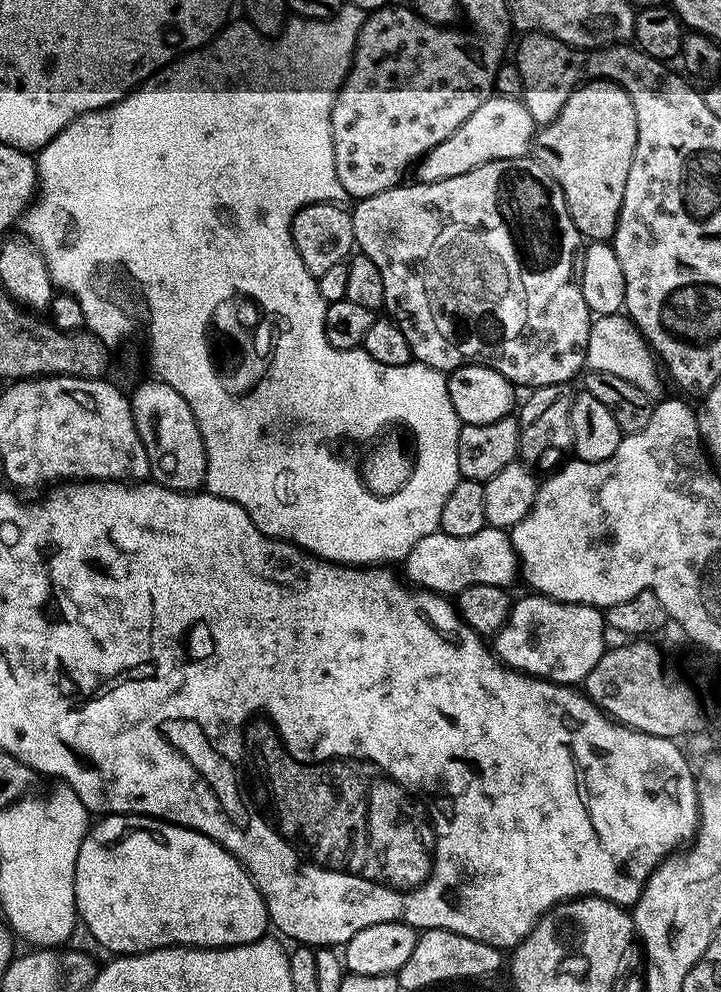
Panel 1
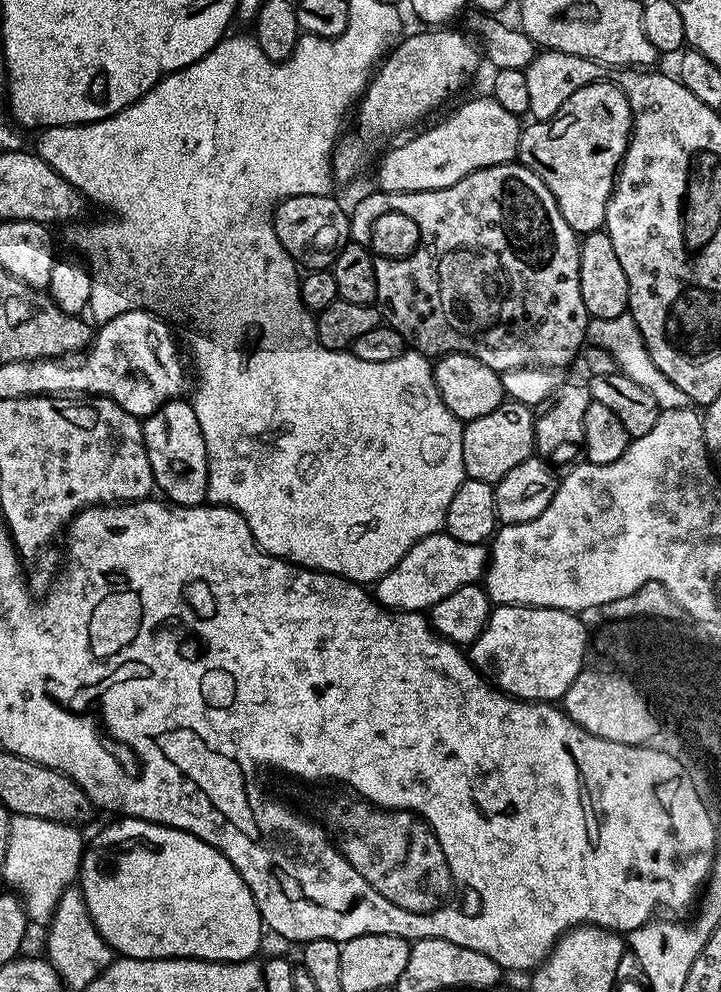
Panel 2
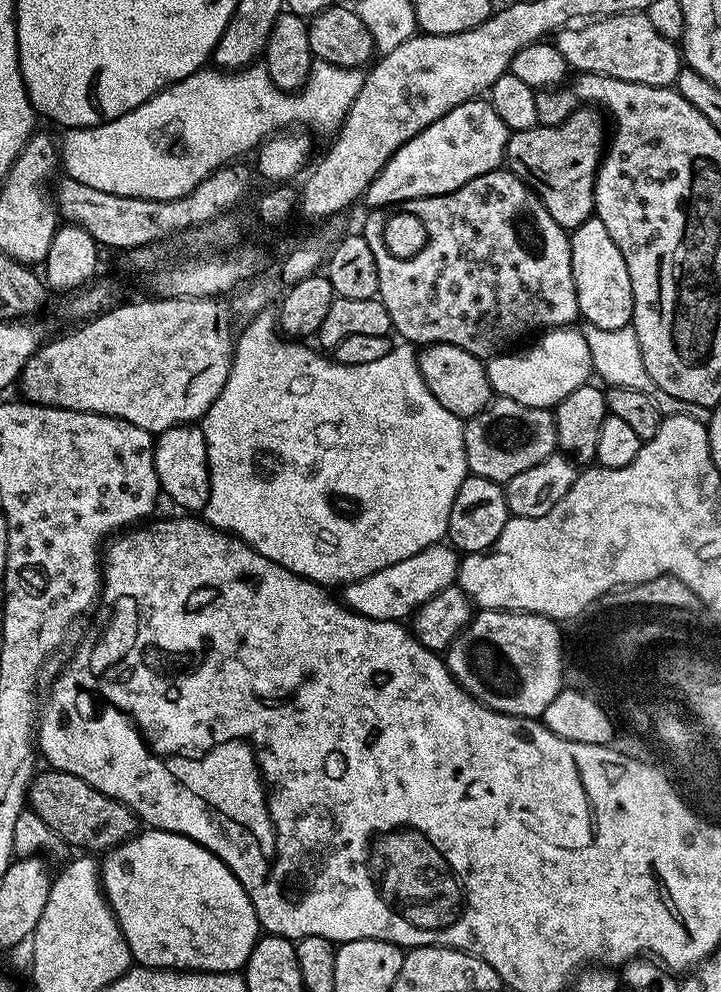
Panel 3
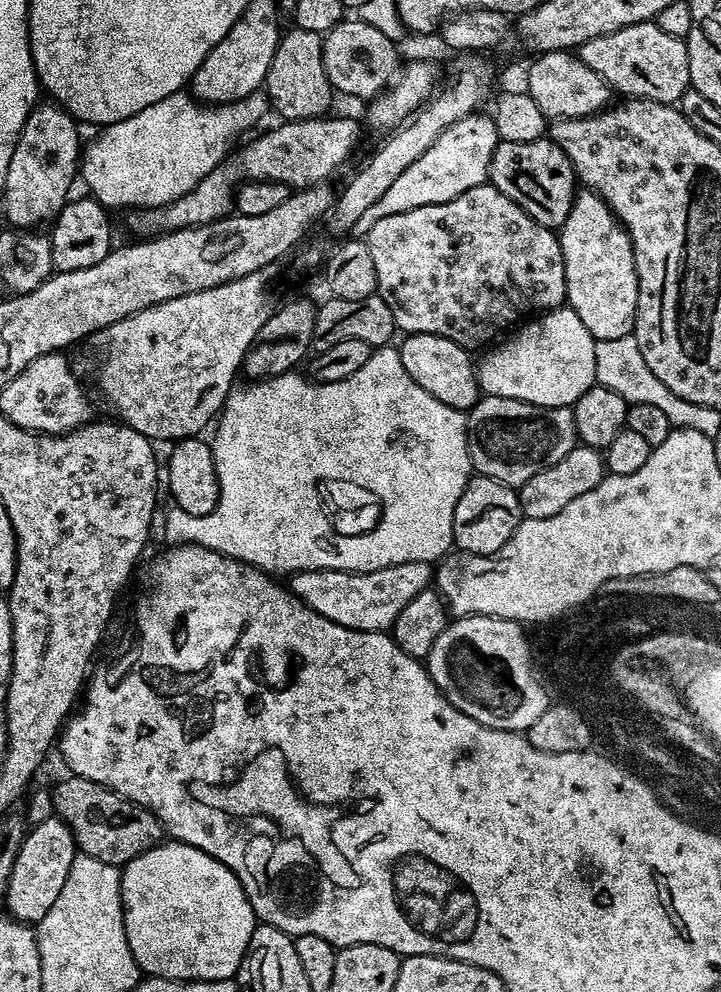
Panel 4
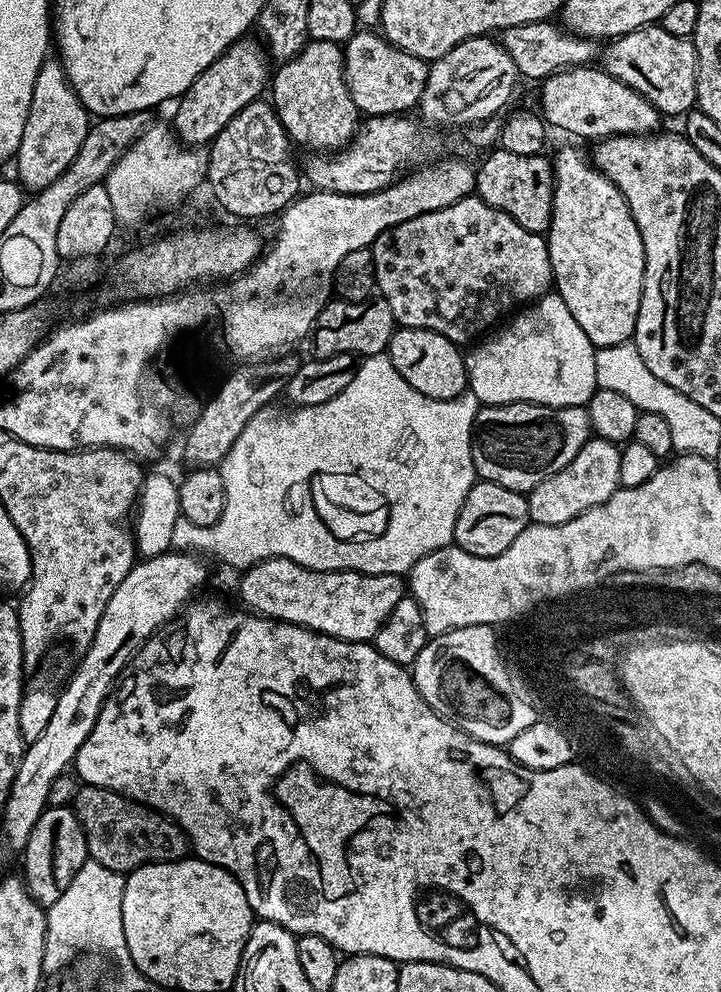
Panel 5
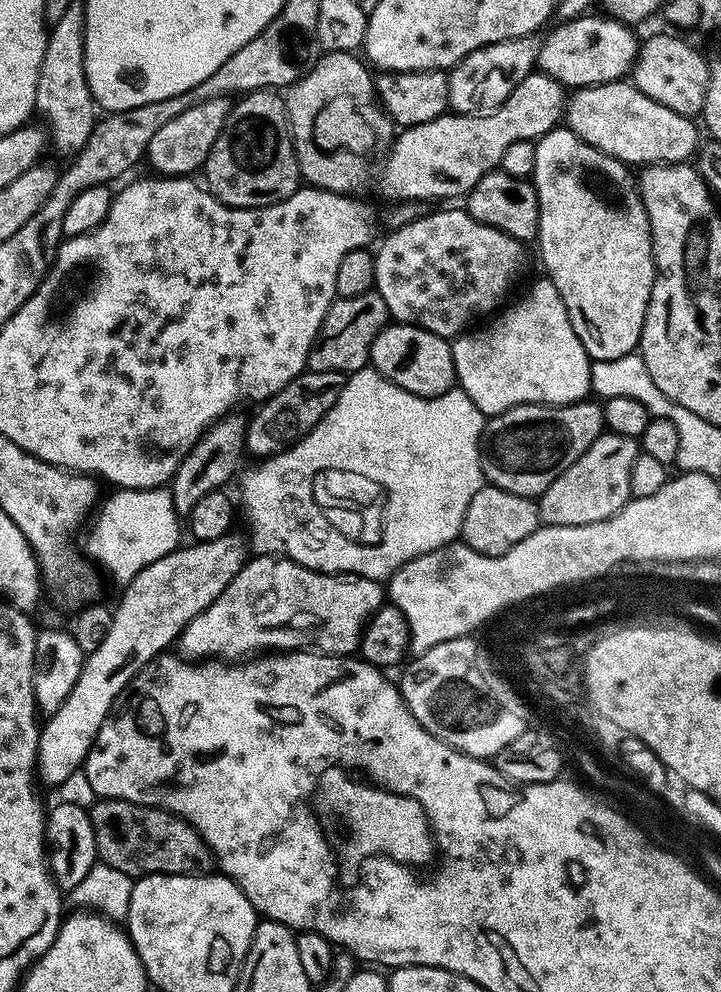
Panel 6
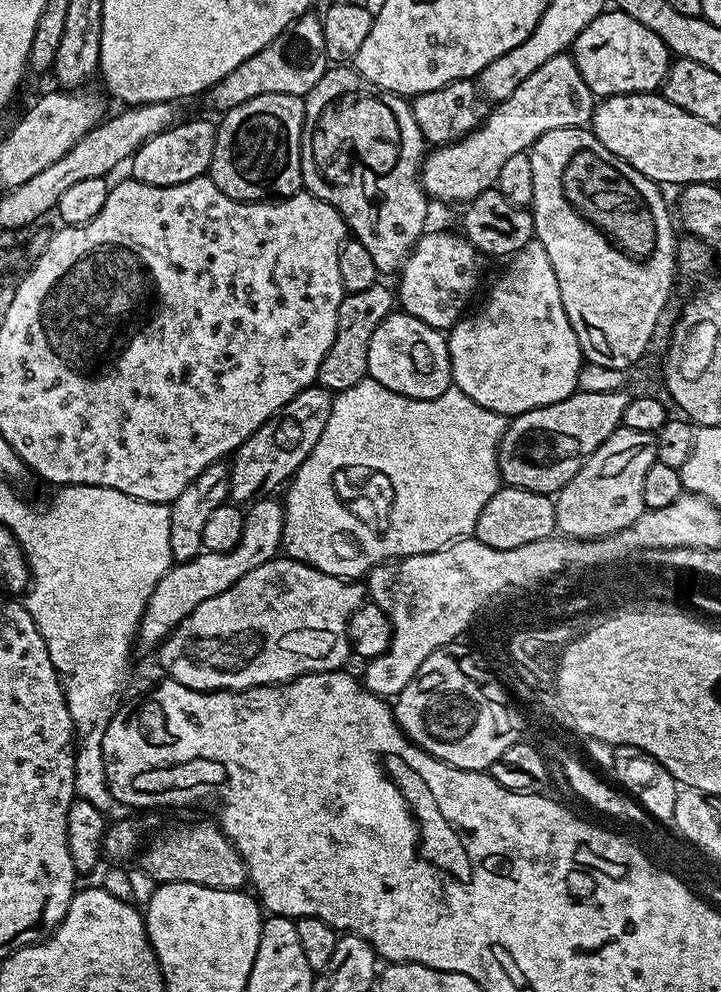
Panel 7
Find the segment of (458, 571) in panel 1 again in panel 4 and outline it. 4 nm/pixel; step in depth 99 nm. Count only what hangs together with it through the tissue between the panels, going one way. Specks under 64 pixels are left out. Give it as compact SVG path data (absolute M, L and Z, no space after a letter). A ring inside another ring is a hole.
M402 562L398 566L386 566L382 570L373 572L298 572L291 577L290 590L306 605L308 608L314 609L318 614L322 614L322 618L330 618L330 622L338 622L338 626L346 626L350 630L362 630L363 632L388 632L392 623L398 618L398 614L402 614L403 608L415 598L417 594L422 594L422 590L430 587L434 578L434 570L431 564L426 562Z

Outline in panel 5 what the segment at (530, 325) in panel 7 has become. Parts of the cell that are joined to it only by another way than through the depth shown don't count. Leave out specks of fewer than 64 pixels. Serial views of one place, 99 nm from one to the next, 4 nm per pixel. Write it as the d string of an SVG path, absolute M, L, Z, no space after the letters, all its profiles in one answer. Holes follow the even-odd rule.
M555 294L541 296L523 310L517 311L507 323L485 335L472 347L467 349L464 357L464 365L468 371L467 391L481 405L545 404L551 408L578 408L587 405L588 400L596 393L596 348L590 338L586 338L582 326L574 322L574 314L570 314L566 302L562 302L562 298Z

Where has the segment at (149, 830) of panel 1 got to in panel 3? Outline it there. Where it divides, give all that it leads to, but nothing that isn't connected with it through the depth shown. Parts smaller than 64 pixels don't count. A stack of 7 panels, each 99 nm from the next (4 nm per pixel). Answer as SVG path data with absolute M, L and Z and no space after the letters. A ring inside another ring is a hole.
M160 828L137 831L136 835L128 839L126 843L119 844L117 848L109 848L107 852L103 853L102 859L99 861L99 876L104 896L117 918L117 924L121 928L126 945L129 946L132 959L141 968L171 968L185 972L239 973L247 964L257 940L262 935L260 919L256 917L254 906L235 874L210 849L204 848L198 842L194 842L177 832L164 832Z

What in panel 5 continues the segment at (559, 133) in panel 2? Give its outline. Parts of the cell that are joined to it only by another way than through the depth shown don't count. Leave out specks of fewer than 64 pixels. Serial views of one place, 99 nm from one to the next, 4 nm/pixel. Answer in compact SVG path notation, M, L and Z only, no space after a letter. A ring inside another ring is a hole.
M497 147L476 168L475 195L490 206L510 214L518 226L531 232L547 233L552 221L552 203L554 202L554 170L547 155L523 157L510 150Z

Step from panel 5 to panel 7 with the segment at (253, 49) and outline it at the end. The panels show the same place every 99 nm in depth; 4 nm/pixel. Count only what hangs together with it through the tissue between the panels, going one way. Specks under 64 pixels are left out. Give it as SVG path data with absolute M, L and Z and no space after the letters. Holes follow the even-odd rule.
M208 120L177 122L162 134L152 136L130 161L131 179L146 186L178 186L205 175L211 169L216 141L216 124Z

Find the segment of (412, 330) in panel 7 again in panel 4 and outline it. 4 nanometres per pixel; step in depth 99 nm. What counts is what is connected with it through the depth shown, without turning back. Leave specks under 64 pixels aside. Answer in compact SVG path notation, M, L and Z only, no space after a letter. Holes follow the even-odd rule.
M413 332L403 337L404 341L398 344L402 366L406 366L406 374L426 390L426 394L434 394L438 402L446 402L446 406L456 408L459 412L467 413L472 407L479 402L482 395L480 390L480 381L476 378L476 364L471 360L469 349L463 348L456 344L450 338L439 336L438 334L418 334Z

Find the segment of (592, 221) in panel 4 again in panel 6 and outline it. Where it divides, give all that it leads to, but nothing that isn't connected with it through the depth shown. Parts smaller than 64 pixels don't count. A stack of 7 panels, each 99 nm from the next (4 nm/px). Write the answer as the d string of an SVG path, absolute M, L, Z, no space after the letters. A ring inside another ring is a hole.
M557 126L551 132L547 132L539 140L535 141L536 149L534 150L534 170L530 177L533 184L536 185L536 193L538 194L538 210L540 217L538 218L538 230L536 231L535 243L540 244L540 260L544 263L547 279L552 281L554 290L558 290L558 294L562 298L562 302L566 306L566 314L570 314L570 326L574 326L574 334L578 334L578 338L582 342L582 346L586 350L588 359L593 360L609 360L610 358L622 358L626 354L636 352L640 346L640 335L642 334L642 326L646 318L646 310L650 302L650 294L652 287L656 281L656 263L654 262L654 254L652 253L652 234L650 232L650 218L646 214L646 206L640 197L638 180L635 175L630 173L629 165L616 160L613 156L607 156L602 150L598 150L594 146L590 146L582 138L578 138L578 134L574 134L567 126ZM578 212L582 216L588 216L594 220L596 216L596 238L600 240L600 248L604 252L578 252L578 226L584 226L584 230L592 228L594 232L594 222L584 222L578 224Z

